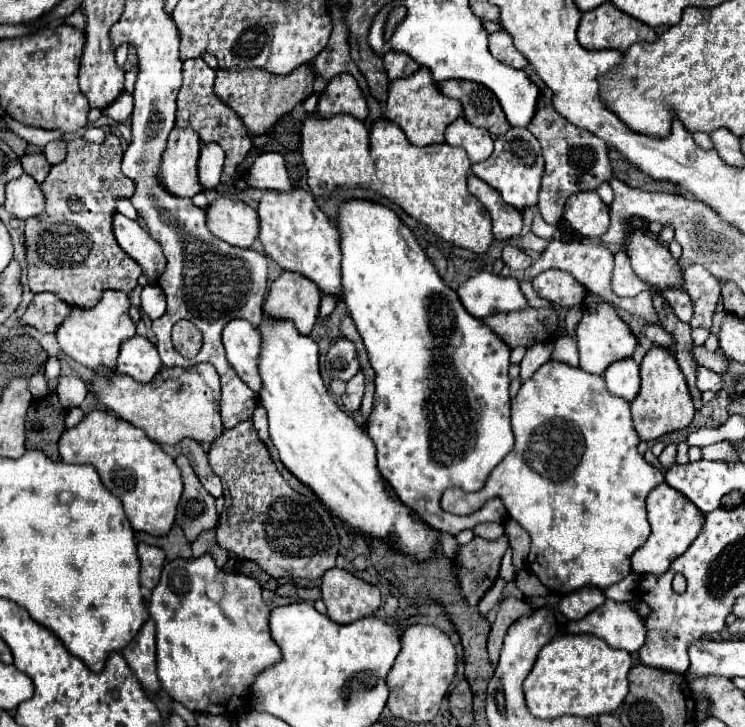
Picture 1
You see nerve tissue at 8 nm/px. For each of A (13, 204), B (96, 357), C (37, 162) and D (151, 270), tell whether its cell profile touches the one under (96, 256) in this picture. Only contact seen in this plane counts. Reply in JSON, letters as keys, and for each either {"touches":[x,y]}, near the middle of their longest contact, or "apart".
{"A":{"touches":[43,206]},"B":{"touches":[100,298]},"C":{"touches":[46,176]},"D":{"touches":[122,247]}}

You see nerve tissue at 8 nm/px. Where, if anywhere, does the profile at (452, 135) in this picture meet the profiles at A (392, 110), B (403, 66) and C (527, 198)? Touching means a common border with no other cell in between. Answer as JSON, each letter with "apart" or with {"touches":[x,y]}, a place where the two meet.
{"A":{"touches":[448,126]},"B":"apart","C":{"touches":[489,156]}}

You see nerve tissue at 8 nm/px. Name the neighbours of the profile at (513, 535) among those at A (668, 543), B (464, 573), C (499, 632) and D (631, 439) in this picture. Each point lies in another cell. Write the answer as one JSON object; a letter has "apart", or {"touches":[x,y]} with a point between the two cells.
{"A":"apart","B":{"touches":[507,541]},"C":"apart","D":{"touches":[526,532]}}

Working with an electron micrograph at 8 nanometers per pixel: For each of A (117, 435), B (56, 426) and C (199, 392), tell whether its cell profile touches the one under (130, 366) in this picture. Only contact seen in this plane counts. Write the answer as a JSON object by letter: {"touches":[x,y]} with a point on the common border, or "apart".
{"A":"apart","B":"apart","C":{"touches":[137,380]}}

